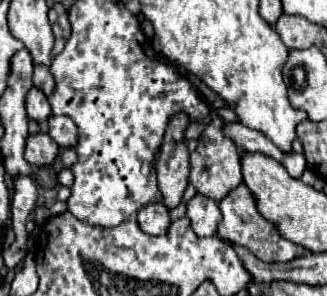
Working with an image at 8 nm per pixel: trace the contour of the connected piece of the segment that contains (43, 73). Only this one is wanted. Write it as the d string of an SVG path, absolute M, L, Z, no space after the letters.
M35 65L33 67L33 85L39 87L45 95L53 93L55 81L53 81L53 75L49 73L49 67L45 67L45 65Z

